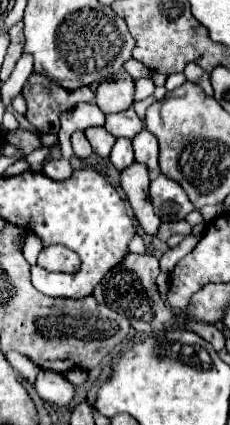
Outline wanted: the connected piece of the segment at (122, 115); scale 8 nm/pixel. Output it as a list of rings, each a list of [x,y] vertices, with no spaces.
[[[126,109],[114,115],[106,115],[106,125],[104,129],[108,133],[112,133],[114,137],[134,137],[140,129],[142,129],[142,121],[138,119],[138,115],[134,113],[134,109]]]

